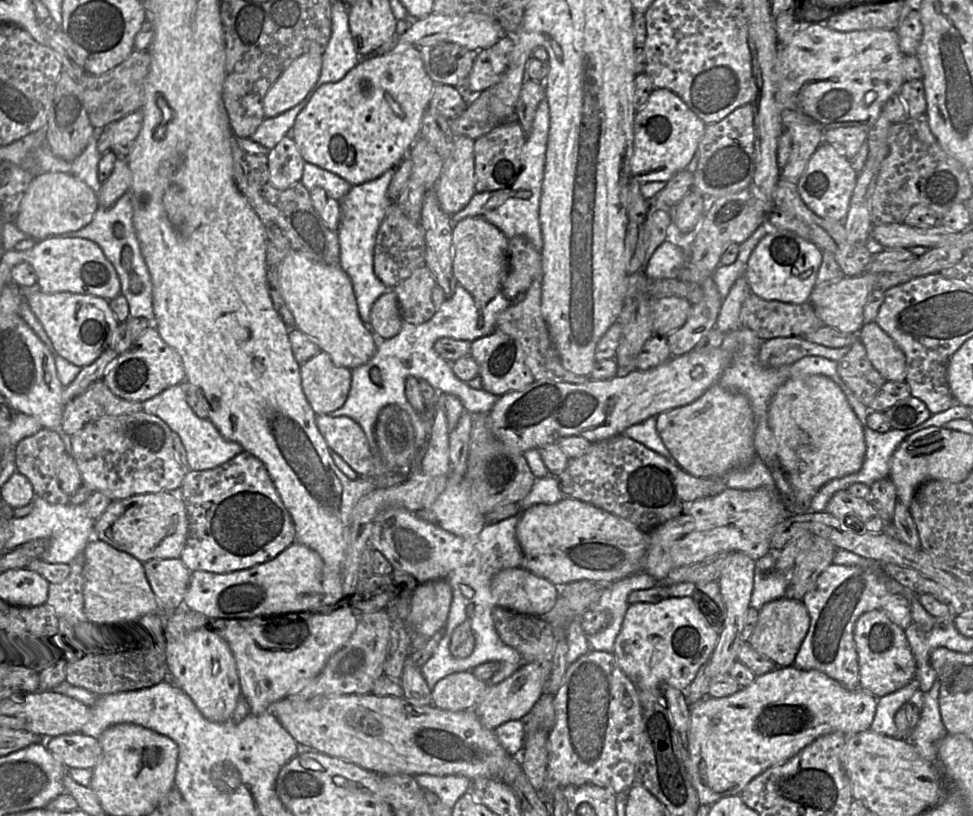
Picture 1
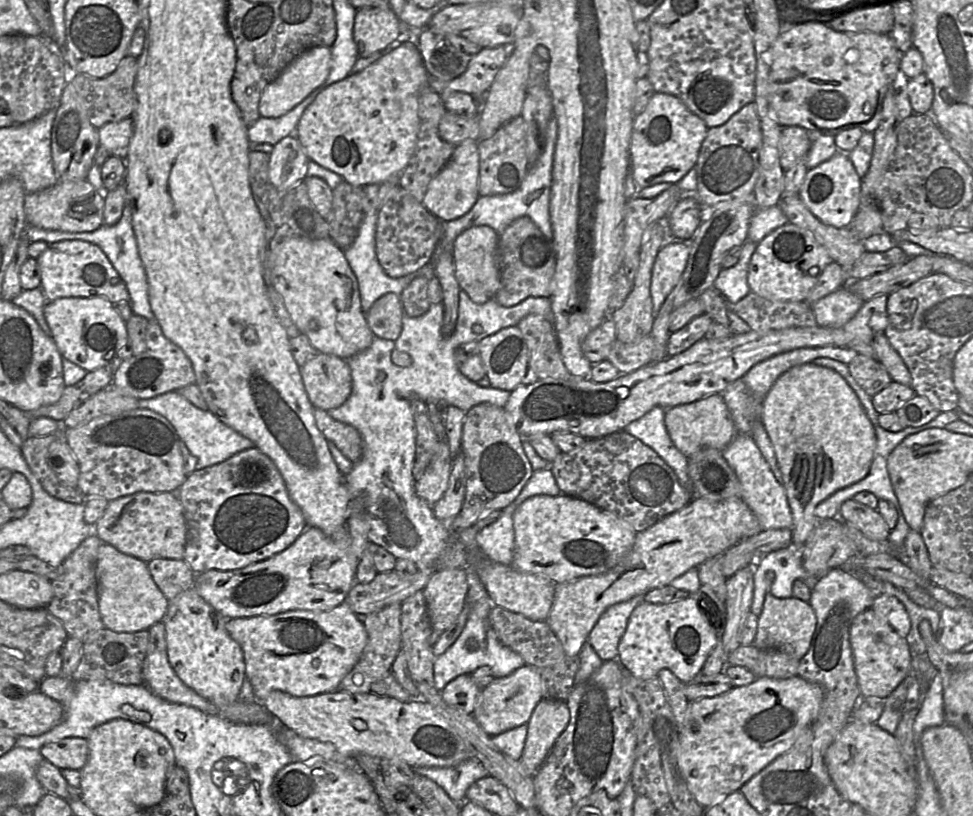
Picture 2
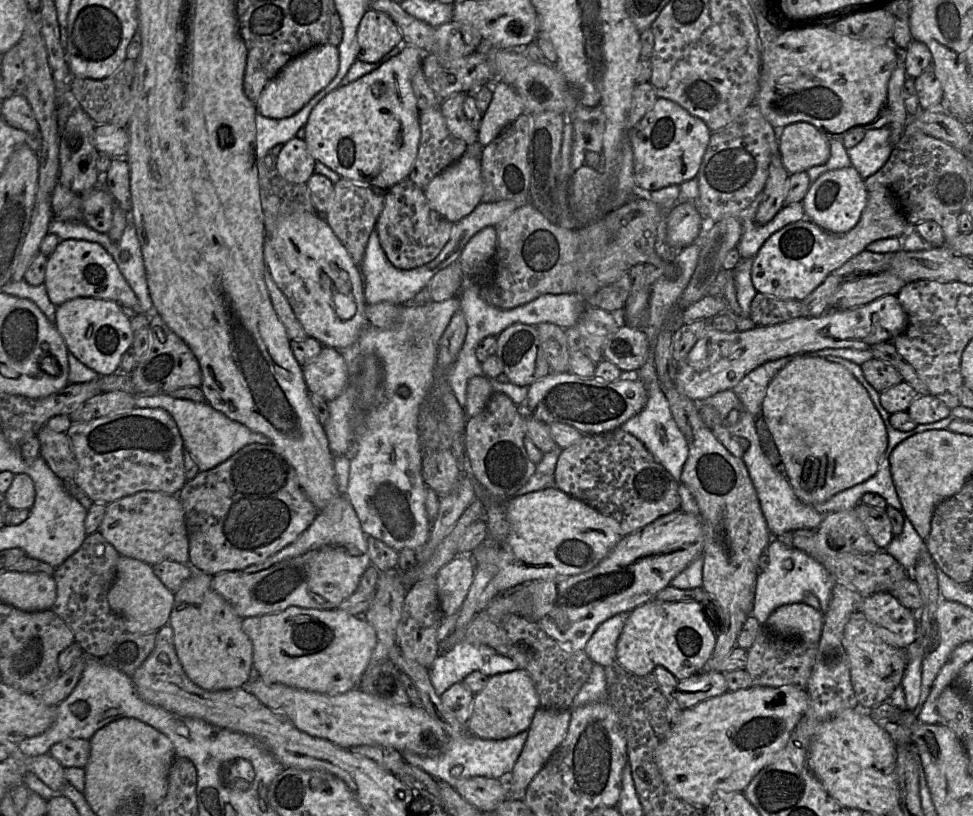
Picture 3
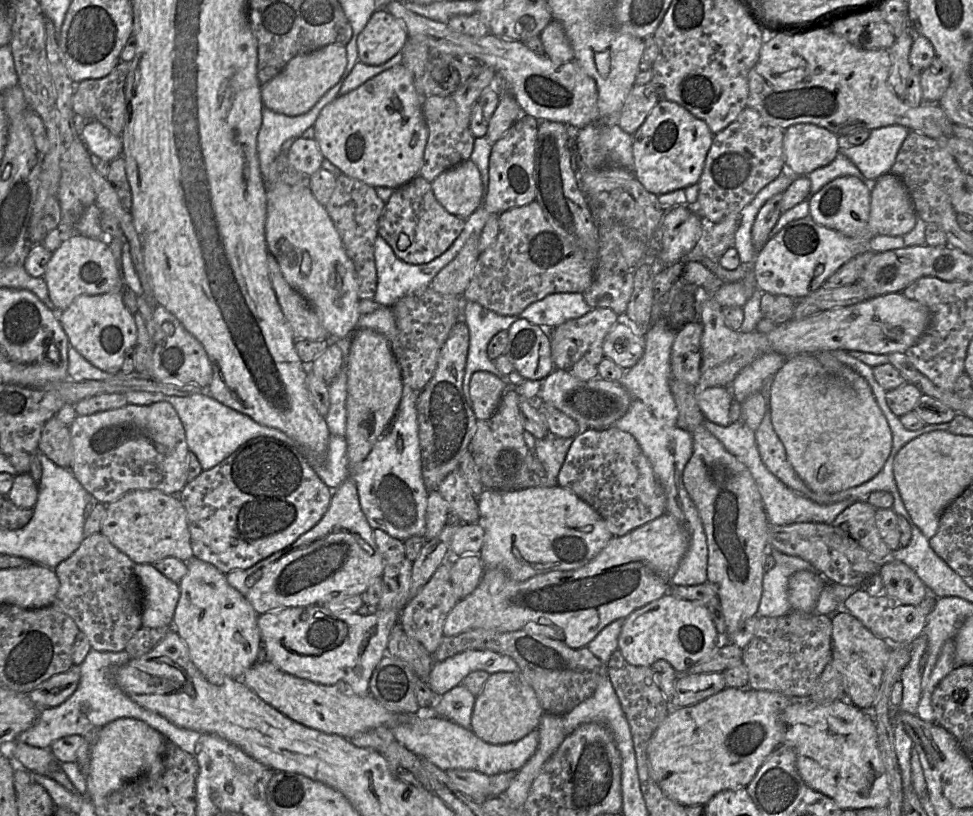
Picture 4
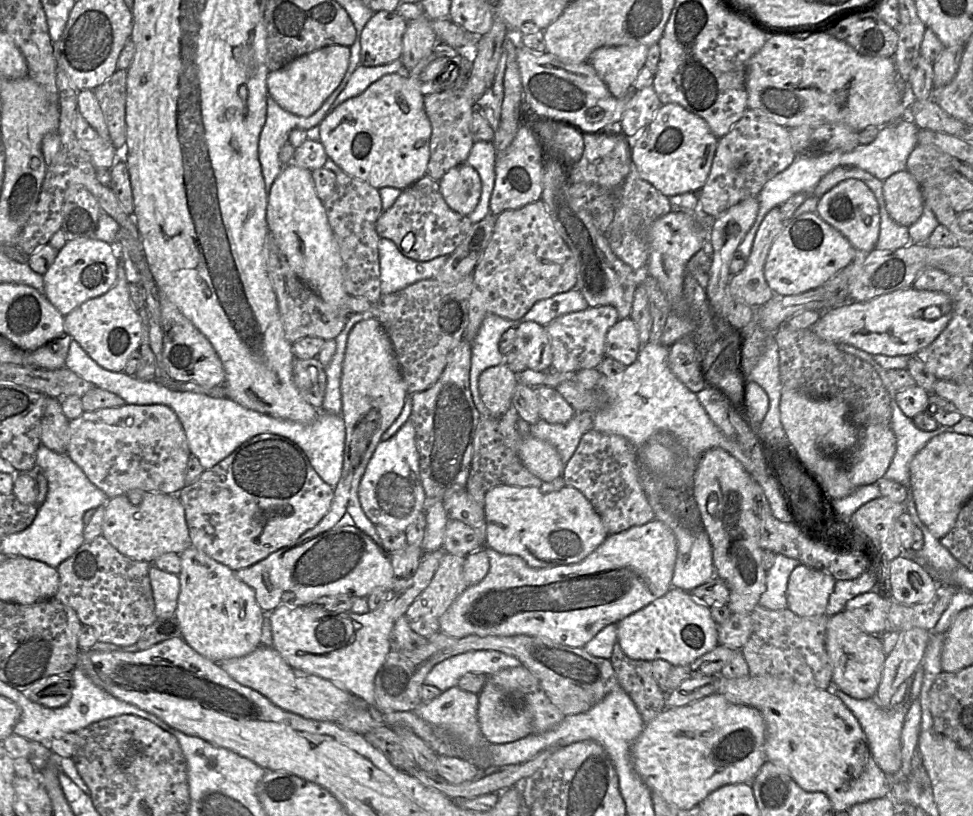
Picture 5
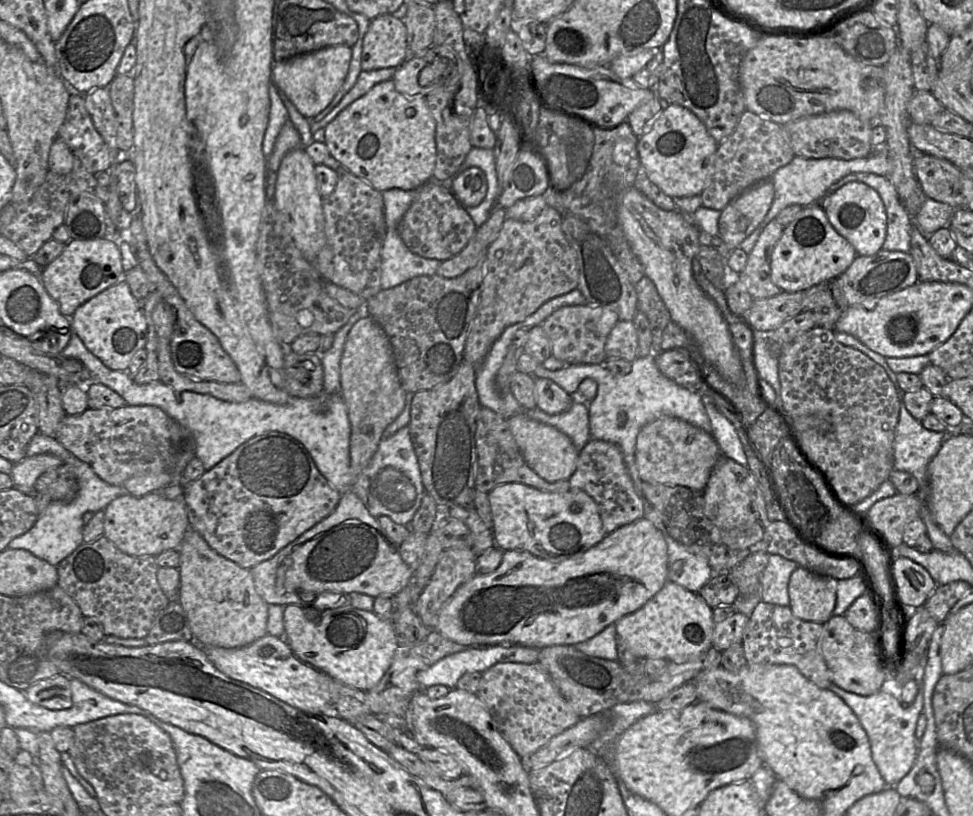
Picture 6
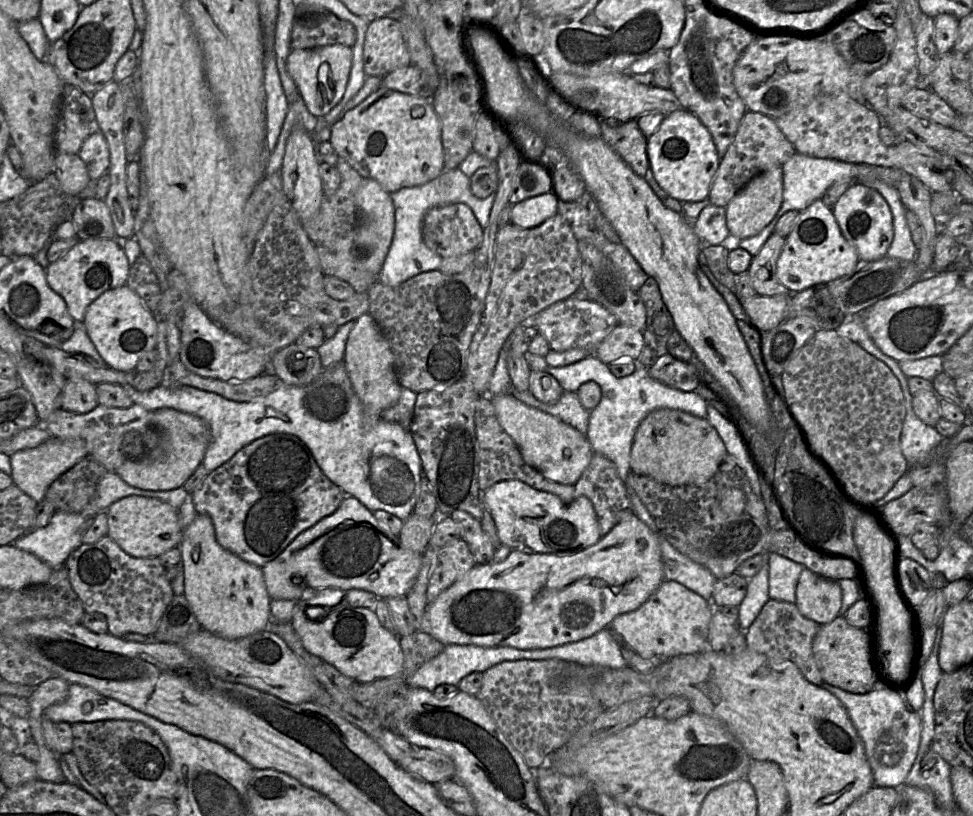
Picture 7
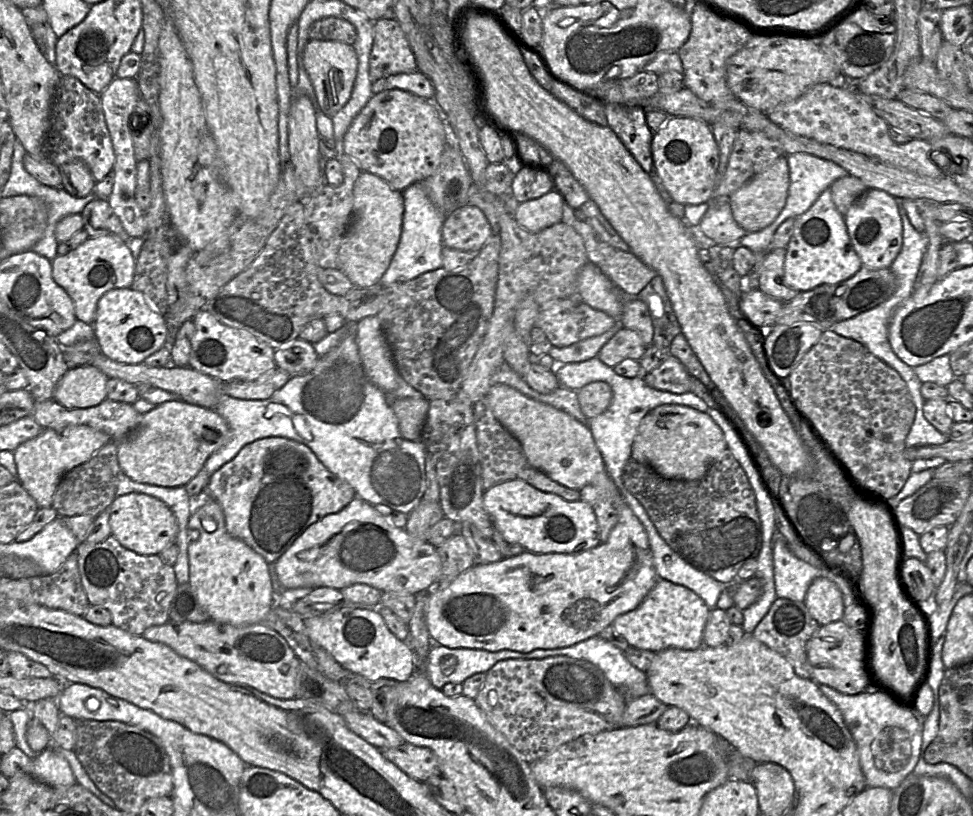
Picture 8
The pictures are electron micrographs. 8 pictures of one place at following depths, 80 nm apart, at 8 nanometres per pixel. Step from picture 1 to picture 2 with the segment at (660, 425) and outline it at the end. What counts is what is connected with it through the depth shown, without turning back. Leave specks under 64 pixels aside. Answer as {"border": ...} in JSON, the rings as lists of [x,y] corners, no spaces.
{"border":[[[711,394],[692,403],[666,409],[664,421],[673,444],[687,458],[703,448],[722,451],[738,434],[721,394]]]}

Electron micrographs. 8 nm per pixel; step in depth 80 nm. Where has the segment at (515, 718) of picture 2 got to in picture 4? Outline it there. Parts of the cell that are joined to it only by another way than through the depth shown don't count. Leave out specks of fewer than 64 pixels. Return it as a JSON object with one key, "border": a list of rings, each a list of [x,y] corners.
{"border":[[[519,671],[497,672],[489,675],[475,698],[470,730],[487,743],[506,744],[536,729],[543,713],[534,690]]]}

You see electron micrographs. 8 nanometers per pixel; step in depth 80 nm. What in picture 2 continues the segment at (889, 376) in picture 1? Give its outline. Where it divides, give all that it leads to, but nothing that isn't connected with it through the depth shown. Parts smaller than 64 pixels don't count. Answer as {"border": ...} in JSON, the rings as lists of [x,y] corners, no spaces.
{"border":[[[885,333],[877,334],[871,344],[875,351],[875,359],[885,367],[892,380],[911,387],[911,374]]]}

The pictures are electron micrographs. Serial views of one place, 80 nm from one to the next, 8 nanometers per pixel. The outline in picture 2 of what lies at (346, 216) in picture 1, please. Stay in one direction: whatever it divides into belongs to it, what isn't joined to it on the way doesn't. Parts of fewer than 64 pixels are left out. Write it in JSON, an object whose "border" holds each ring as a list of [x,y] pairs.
{"border":[[[369,184],[363,187],[366,194],[366,199],[364,201],[365,217],[360,224],[358,234],[354,242],[351,244],[351,246],[344,249],[345,258],[347,259],[358,281],[361,307],[364,313],[367,313],[373,303],[386,293],[392,292],[400,296],[402,291],[414,278],[418,276],[424,276],[430,280],[432,277],[434,277],[432,263],[427,263],[417,271],[398,278],[388,276],[380,265],[376,255],[376,226],[379,213],[379,186],[380,184]]]}

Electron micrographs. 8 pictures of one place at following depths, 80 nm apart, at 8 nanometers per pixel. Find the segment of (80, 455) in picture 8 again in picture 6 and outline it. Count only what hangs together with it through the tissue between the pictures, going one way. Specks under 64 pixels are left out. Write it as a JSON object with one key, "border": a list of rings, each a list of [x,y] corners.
{"border":[[[52,454],[26,456],[12,466],[11,478],[13,487],[25,495],[34,497],[37,478],[47,470],[57,468],[61,464],[62,461]]]}

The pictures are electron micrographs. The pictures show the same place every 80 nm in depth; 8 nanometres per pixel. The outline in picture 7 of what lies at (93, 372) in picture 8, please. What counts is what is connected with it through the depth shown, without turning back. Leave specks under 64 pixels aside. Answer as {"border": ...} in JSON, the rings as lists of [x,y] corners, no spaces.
{"border":[[[67,380],[61,393],[60,406],[72,413],[87,413],[97,407],[96,386],[85,380]]]}

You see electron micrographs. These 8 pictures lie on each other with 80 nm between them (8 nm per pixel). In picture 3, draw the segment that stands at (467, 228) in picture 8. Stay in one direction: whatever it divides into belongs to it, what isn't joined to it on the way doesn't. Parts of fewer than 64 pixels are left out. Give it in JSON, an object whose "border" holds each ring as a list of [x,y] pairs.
{"border":[[[404,179],[386,190],[384,206],[376,223],[379,241],[388,260],[398,269],[408,270],[422,266],[433,260],[448,242],[453,223],[440,215],[431,207],[425,191],[410,179]]]}

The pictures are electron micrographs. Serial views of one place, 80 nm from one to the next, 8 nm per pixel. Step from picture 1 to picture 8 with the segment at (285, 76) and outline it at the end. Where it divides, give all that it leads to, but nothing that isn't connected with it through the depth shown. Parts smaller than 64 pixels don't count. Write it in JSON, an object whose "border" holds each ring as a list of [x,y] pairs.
{"border":[[[310,40],[302,53],[302,66],[311,81],[320,110],[334,116],[350,99],[358,67],[353,45],[331,40]]]}

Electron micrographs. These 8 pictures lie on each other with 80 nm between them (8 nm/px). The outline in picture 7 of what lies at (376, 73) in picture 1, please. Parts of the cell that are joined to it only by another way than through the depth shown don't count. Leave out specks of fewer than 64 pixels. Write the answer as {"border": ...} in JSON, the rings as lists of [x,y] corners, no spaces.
{"border":[[[381,86],[345,112],[330,129],[329,141],[338,156],[361,177],[377,181],[389,193],[425,184],[443,172],[441,122],[431,98]]]}

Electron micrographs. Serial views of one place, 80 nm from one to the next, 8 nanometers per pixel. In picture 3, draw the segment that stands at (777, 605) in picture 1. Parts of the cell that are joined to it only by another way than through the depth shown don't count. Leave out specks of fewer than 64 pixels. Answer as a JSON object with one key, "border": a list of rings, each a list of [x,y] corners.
{"border":[[[799,602],[776,608],[763,627],[779,636],[795,637],[809,644],[818,644],[822,625],[823,613]]]}

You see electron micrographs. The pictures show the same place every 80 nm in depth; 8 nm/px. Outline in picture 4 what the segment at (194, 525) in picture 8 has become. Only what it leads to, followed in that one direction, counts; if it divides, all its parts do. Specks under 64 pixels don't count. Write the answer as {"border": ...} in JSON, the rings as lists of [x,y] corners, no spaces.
{"border":[[[192,556],[187,562],[188,571],[179,584],[179,600],[173,616],[172,627],[188,648],[191,661],[204,676],[214,684],[225,679],[241,680],[245,672],[262,657],[262,641],[258,628],[258,614],[246,598],[230,586],[226,574],[215,566]]]}

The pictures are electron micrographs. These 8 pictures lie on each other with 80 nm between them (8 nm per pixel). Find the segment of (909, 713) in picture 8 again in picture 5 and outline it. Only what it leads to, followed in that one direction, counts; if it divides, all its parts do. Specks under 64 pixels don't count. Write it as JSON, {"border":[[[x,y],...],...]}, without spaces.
{"border":[[[922,662],[916,669],[913,676],[909,679],[908,694],[904,701],[891,705],[888,708],[881,708],[875,699],[855,699],[843,693],[841,690],[834,688],[832,692],[845,704],[845,706],[853,713],[858,720],[870,746],[870,751],[874,761],[883,771],[891,782],[899,779],[902,767],[901,754],[901,732],[903,729],[905,717],[911,704],[919,700],[923,684],[923,667]]]}

